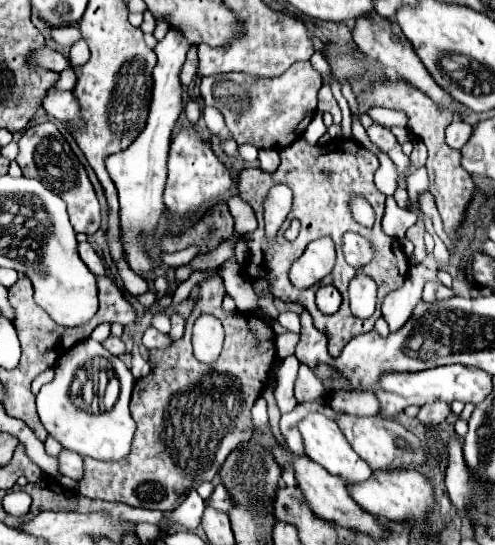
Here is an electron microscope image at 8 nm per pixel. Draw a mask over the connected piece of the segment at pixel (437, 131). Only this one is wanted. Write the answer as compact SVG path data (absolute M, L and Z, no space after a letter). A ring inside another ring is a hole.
M376 81L376 83L372 83L368 87L368 91L358 95L358 105L360 105L360 111L366 111L368 107L388 107L388 109L404 111L408 115L410 131L416 137L420 137L427 147L426 169L428 169L428 177L430 177L430 193L436 197L436 207L438 207L438 211L442 215L446 233L450 237L454 237L454 231L456 231L458 223L462 221L464 209L470 203L472 195L474 195L472 177L460 167L460 151L450 148L445 141L445 129L452 123L454 115L450 111L446 111L446 109L440 109L422 91L406 87L406 85L400 85L400 83L392 83L392 81Z

